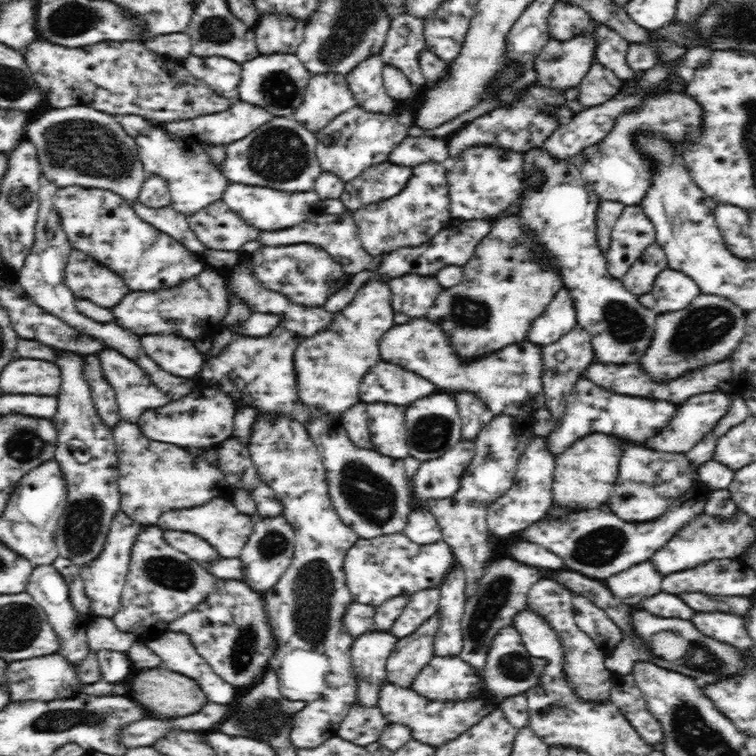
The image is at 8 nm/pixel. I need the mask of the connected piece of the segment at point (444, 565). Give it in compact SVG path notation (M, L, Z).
M403 532L383 534L374 538L359 538L354 546L351 546L343 560L343 569L346 575L346 584L352 594L354 602L363 603L376 609L390 598L396 598L400 594L412 595L419 590L437 588L447 577L450 569L456 564L453 550L448 543L438 542L420 545L412 542Z

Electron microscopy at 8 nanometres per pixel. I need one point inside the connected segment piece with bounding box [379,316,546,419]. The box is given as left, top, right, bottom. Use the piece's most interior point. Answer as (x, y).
(508, 380)

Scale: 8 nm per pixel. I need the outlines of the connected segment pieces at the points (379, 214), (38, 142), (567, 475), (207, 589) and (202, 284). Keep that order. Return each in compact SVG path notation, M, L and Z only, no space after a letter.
M425 162L411 168L412 176L406 188L393 197L375 202L353 212L354 222L358 227L358 237L362 241L362 247L373 258L386 256L406 246L422 246L428 242L438 231L441 231L452 220L449 206L449 191L447 182L447 165L438 162Z
M80 105L48 107L46 114L30 120L25 135L31 144L38 146L42 180L50 180L59 188L82 186L110 190L133 206L150 174L146 173L142 161L138 159L135 137L124 131L117 118L116 115Z
M590 433L576 440L574 445L555 458L551 488L553 504L572 512L606 505L614 492L614 482L618 480L620 458L630 447L630 443L620 442L613 435L602 433Z
M143 526L131 550L129 571L121 606L111 620L123 632L134 632L142 642L154 640L168 632L170 622L195 610L216 590L218 578L206 571L164 539L159 526Z
M206 265L200 274L170 288L161 288L154 292L132 292L118 306L112 308L114 318L122 328L132 330L134 334L168 332L184 338L196 338L194 326L208 326L208 329L217 330L230 308L226 274L228 270Z

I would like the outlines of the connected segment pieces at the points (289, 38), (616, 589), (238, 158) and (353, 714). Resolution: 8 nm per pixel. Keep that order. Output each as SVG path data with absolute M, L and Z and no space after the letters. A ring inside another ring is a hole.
M266 16L255 27L260 55L295 54L304 38L305 24L290 16Z
M640 562L638 566L632 566L602 581L625 606L632 606L660 592L662 574L654 568L652 562Z
M276 117L248 136L228 144L221 171L230 183L262 186L286 193L315 191L315 182L322 168L316 155L317 138L292 117ZM266 146L276 146L276 152L266 152Z
M355 701L339 724L337 736L365 747L378 741L389 724L390 721L384 717L378 705L366 707Z

